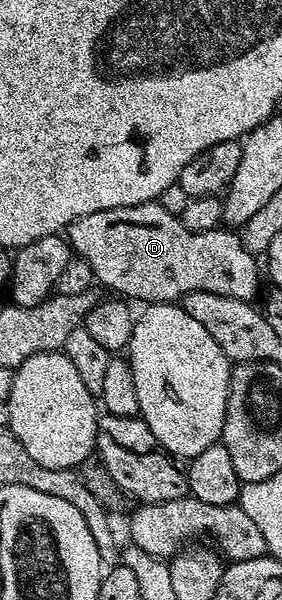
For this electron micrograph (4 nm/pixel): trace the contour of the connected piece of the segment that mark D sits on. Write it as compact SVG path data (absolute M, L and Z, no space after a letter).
M158 201L86 213L86 217L78 217L69 225L66 238L73 252L84 259L86 265L90 265L90 269L96 274L96 283L101 288L109 287L112 290L109 292L129 300L141 299L141 304L144 305L176 303L195 291L218 293L222 297L234 297L238 301L252 301L260 291L261 264L260 267L256 264L257 256L246 250L235 230L192 232L183 227L177 216L166 213L166 209L162 209Z

